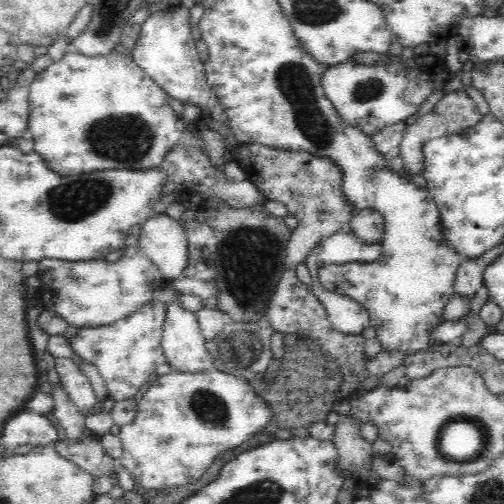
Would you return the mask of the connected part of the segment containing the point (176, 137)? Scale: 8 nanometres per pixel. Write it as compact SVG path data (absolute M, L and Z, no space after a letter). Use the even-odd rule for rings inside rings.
M123 44L108 56L84 56L68 49L58 62L35 76L29 105L28 131L34 141L33 150L60 175L157 168L173 146L184 143L203 148L202 141L187 130L182 118L168 105L166 92L136 64Z

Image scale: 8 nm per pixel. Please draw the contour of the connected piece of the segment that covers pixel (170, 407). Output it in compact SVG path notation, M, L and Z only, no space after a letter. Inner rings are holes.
M215 368L202 372L170 371L150 384L141 401L137 402L134 420L121 427L119 439L123 454L117 462L118 467L128 470L138 488L168 494L173 488L198 482L216 458L220 458L225 451L244 446L270 424L272 416L272 408L255 392L250 380L244 377L232 376Z

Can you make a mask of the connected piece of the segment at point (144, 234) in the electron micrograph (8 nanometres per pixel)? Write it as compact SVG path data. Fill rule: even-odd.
M156 213L140 227L136 241L139 249L171 287L184 276L188 266L188 241L182 223L165 213Z

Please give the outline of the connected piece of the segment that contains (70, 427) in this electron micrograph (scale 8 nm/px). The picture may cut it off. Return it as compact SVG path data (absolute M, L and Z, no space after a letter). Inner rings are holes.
M57 384L51 393L54 399L54 406L50 411L52 418L57 421L60 429L61 438L66 440L84 440L90 434L85 427L85 416L74 403L68 400L65 390L62 390L61 384Z

